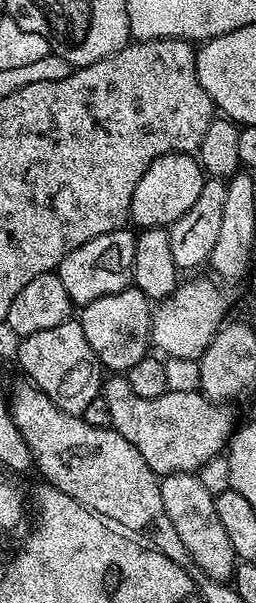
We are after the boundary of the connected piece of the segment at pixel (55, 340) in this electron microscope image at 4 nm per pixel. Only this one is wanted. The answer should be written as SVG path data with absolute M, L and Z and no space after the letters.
M76 318L64 319L51 329L42 329L39 333L31 333L20 340L17 347L17 363L26 380L38 387L63 413L79 415L97 395L103 391L103 368L95 357L95 349L91 349L87 337L83 334L83 325Z

